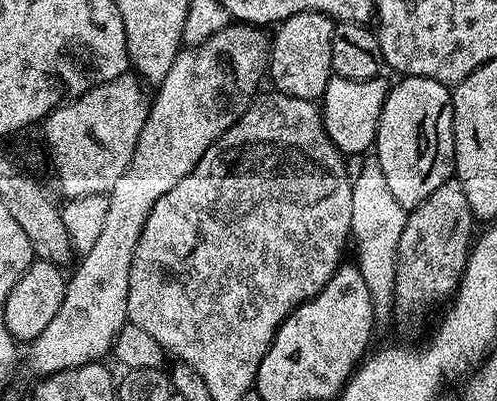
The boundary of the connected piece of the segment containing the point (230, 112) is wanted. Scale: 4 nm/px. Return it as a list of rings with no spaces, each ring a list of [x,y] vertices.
[[[228,24],[204,42],[188,45],[179,51],[177,60],[173,60],[173,68],[169,68],[169,76],[165,76],[165,80],[154,91],[155,96],[153,94],[143,131],[135,146],[135,155],[121,180],[117,180],[111,189],[109,210],[105,214],[98,239],[94,241],[93,248],[78,259],[80,262],[75,275],[67,278],[65,300],[61,300],[57,316],[53,316],[45,332],[41,332],[41,336],[29,344],[31,370],[35,376],[50,376],[62,370],[84,366],[106,359],[106,354],[108,357],[112,353],[117,332],[128,325],[129,268],[133,264],[133,252],[137,248],[137,240],[141,240],[145,220],[153,204],[157,204],[161,196],[168,194],[199,163],[200,156],[241,117],[260,93],[259,81],[262,78],[264,81],[269,70],[269,38],[263,34],[266,33],[254,26]]]

